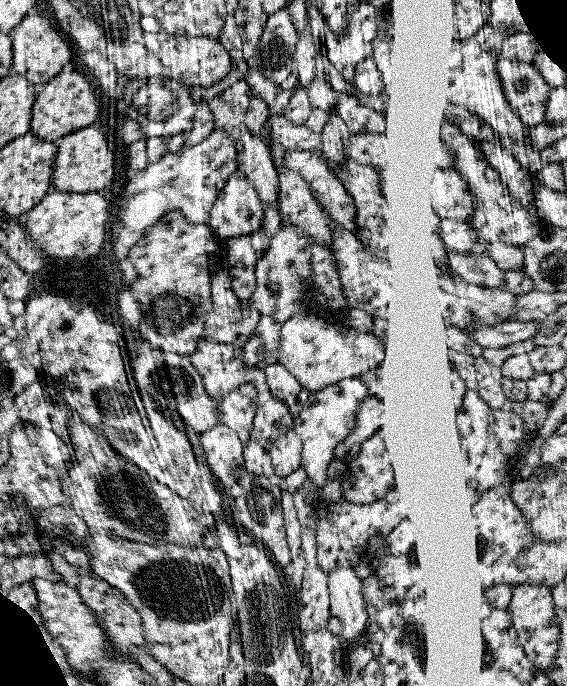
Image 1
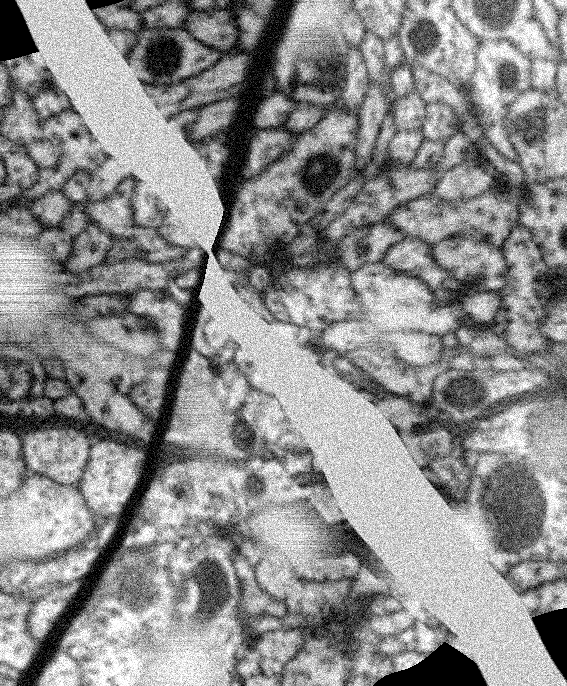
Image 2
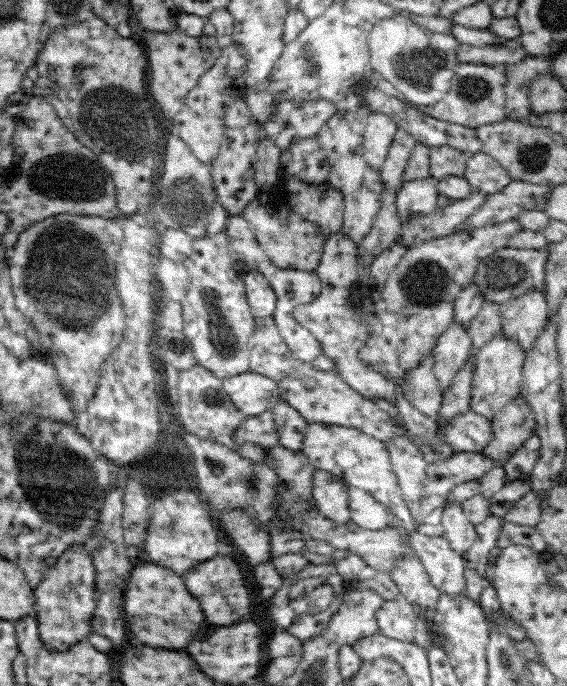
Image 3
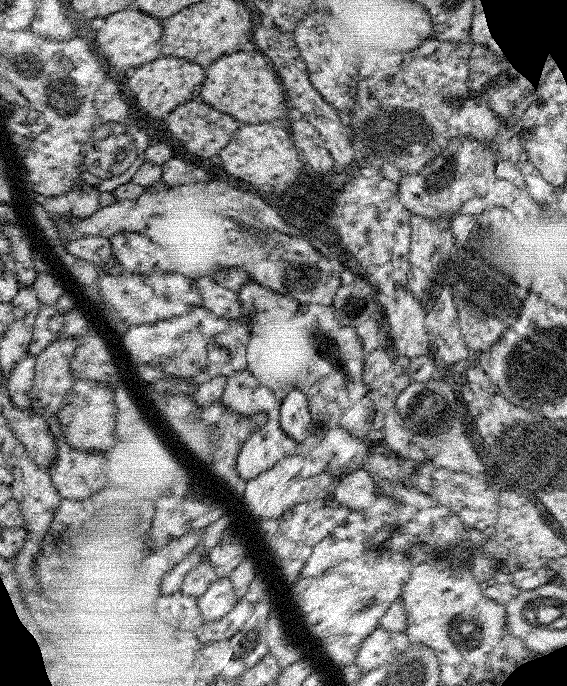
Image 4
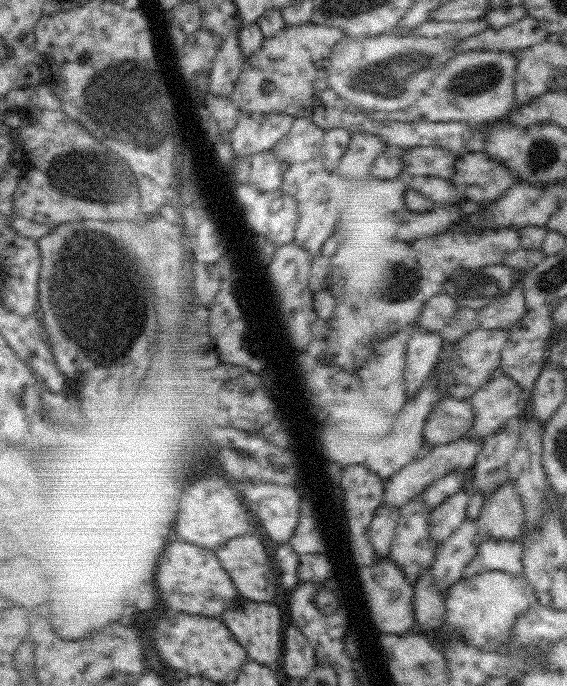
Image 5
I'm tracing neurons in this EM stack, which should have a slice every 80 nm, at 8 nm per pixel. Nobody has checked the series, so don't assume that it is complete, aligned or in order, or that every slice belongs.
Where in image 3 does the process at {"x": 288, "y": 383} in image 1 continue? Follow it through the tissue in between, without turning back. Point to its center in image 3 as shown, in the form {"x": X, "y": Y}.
{"x": 262, "y": 300}

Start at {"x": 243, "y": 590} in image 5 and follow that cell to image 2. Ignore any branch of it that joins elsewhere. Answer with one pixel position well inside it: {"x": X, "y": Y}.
{"x": 62, "y": 451}

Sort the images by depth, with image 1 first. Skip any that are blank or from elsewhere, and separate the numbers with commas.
1, 2, 4, 3, 5

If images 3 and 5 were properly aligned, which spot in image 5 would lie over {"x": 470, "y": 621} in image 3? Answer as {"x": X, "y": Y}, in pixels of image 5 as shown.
{"x": 428, "y": 664}

